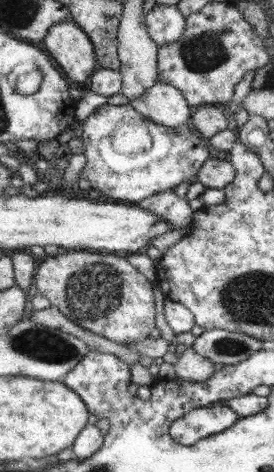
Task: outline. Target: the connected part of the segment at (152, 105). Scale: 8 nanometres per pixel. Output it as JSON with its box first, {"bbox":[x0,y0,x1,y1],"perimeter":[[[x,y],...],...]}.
{"bbox":[130,79,193,128],"perimeter":[[[160,79],[148,90],[148,93],[130,103],[144,117],[170,128],[187,124],[190,115],[193,115],[192,107],[182,90]]]}

